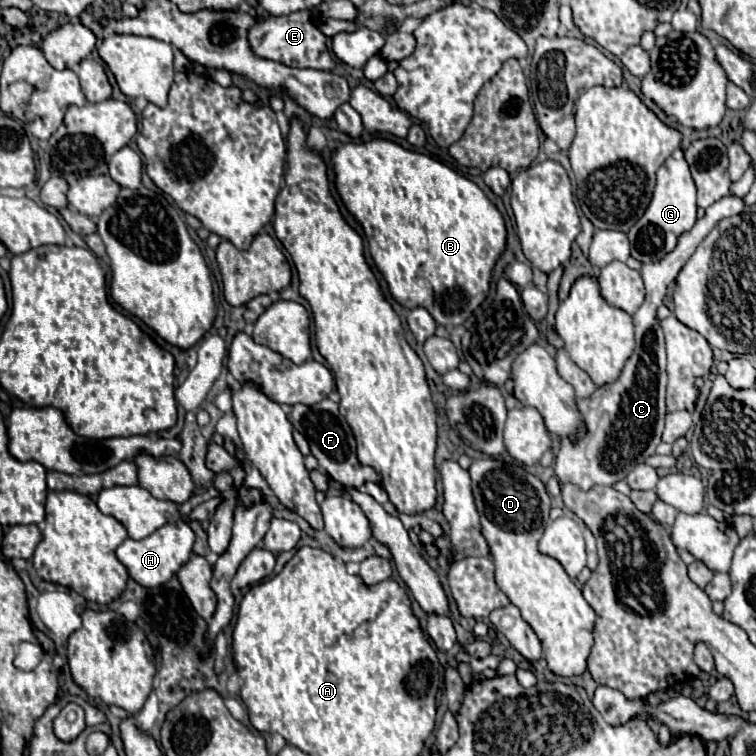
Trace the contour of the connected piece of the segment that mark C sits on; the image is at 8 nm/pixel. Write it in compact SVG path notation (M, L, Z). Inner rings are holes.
M724 196L714 202L704 218L696 220L694 228L678 238L678 246L674 252L664 256L660 262L644 264L642 278L646 286L644 304L632 316L636 326L636 348L630 360L626 362L620 378L614 384L606 384L598 388L590 398L578 400L576 408L580 412L580 420L586 426L586 434L578 440L562 438L560 450L556 456L556 476L560 482L578 484L582 490L588 490L596 484L614 486L624 480L634 466L646 462L662 442L664 416L666 416L666 352L664 352L664 334L660 322L656 318L656 310L666 296L666 288L676 280L680 268L696 250L696 246L708 236L708 232L728 216L740 215L744 212L744 202L734 196Z

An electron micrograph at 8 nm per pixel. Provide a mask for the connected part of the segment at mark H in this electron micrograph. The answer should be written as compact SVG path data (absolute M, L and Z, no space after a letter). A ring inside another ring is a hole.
M178 520L178 522L158 528L154 534L142 538L142 540L126 538L118 546L116 558L126 566L132 580L136 580L140 586L154 588L154 586L162 586L164 582L168 582L180 570L180 566L188 562L188 558L192 554L192 544L194 544L194 532L190 530L190 526L186 522Z

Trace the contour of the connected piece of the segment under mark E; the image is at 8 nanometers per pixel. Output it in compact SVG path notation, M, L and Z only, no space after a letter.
M300 10L288 16L268 16L268 18L258 18L254 28L248 34L252 50L268 60L282 62L286 66L298 66L298 68L316 68L324 72L334 70L334 60L328 50L328 38L320 32L316 24L316 16L312 10Z

